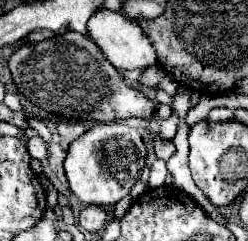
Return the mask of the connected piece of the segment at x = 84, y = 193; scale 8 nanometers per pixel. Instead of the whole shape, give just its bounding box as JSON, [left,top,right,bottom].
[63,114,179,206]

